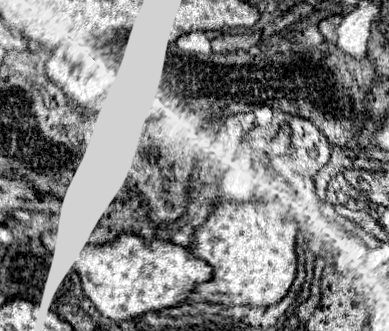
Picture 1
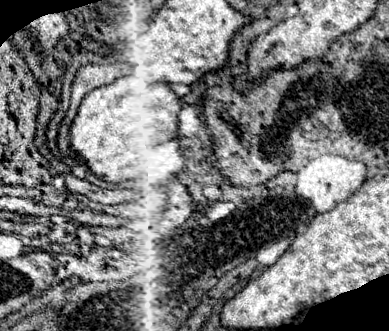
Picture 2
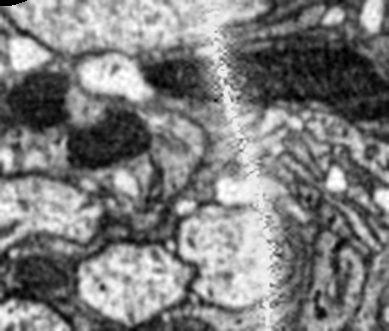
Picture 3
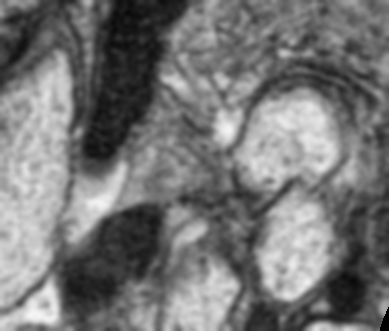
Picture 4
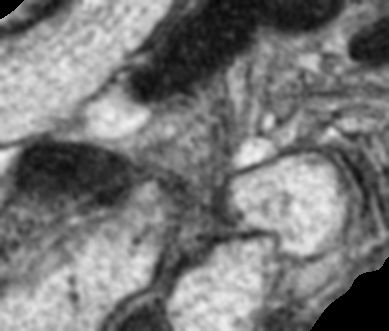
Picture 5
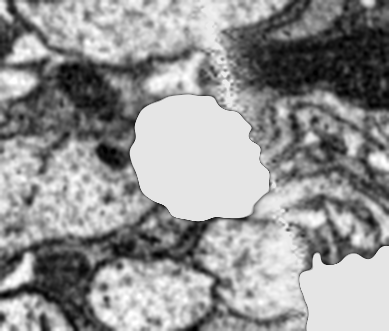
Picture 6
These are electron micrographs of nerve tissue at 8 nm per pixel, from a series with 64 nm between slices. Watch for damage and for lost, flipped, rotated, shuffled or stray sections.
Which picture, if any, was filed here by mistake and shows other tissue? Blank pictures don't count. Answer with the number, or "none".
none

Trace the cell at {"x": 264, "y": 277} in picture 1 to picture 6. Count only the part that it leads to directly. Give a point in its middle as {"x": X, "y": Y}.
{"x": 268, "y": 271}

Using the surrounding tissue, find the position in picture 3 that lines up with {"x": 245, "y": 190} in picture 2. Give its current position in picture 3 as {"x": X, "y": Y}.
{"x": 184, "y": 122}

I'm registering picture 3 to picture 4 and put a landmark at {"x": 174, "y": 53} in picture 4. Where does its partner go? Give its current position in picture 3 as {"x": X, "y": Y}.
{"x": 299, "y": 114}

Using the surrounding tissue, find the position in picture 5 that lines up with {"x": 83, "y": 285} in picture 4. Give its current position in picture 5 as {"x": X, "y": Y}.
{"x": 31, "y": 177}

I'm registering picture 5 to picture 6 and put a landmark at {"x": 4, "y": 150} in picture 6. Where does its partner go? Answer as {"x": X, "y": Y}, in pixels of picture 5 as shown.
{"x": 21, "y": 262}

